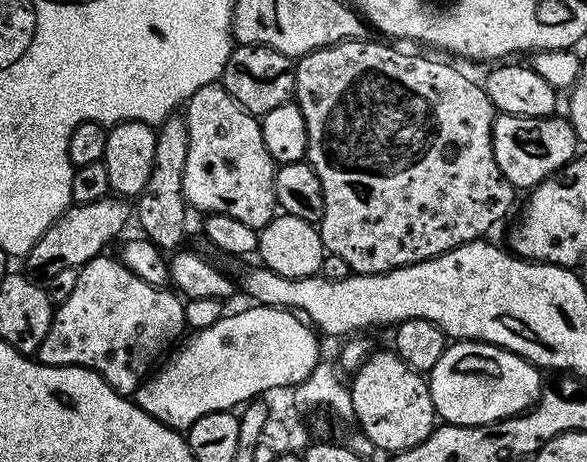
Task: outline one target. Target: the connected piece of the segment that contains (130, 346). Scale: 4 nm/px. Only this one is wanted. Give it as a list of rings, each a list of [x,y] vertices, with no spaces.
[[[103,254],[90,260],[79,271],[75,292],[56,308],[53,335],[78,331],[78,344],[82,347],[78,352],[76,345],[68,345],[65,359],[85,362],[121,396],[133,397],[156,358],[165,357],[183,339],[182,332],[187,331],[184,303],[168,291],[144,282],[113,255]]]

